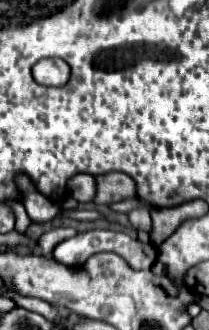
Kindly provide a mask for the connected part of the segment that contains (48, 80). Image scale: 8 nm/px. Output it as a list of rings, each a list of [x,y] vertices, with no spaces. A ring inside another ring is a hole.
[[[44,58],[32,68],[32,76],[42,86],[64,86],[70,80],[70,66],[64,60]]]

